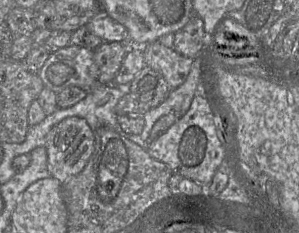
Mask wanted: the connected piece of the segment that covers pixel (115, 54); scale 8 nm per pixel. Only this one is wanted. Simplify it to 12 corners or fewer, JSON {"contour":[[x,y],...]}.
{"contour":[[122,42],[93,51],[96,86],[113,84],[125,54]]}

